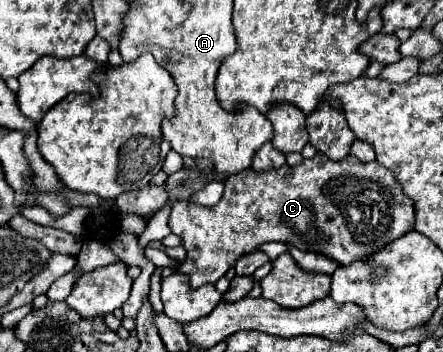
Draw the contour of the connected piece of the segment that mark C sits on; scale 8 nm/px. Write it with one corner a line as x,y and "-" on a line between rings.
317,152
311,160
303,160
297,166
283,164
281,168
269,172
245,168
239,174
227,176
225,194
219,204
207,208
193,202
177,202
171,206
167,224
171,232
181,238
183,248
187,250
187,258
177,270
189,274
191,286
199,288
203,284
215,284
231,266
235,266
241,254
245,256
255,252
265,242
289,242
301,250
325,254
337,264
347,266
355,260
363,260
365,256
381,250
395,238
413,230
415,208
413,200
403,194
403,188
395,180
393,172
383,168
377,160
361,162
355,156
347,156
345,160
333,162

